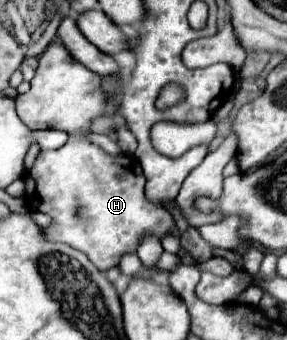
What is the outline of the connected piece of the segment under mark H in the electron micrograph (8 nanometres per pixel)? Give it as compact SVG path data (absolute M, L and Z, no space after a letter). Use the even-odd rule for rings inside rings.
M52 41L48 49L42 53L38 63L38 73L32 79L32 87L28 93L16 97L16 111L18 117L32 129L62 129L69 135L69 140L60 149L40 151L34 167L26 171L26 201L30 209L46 213L54 219L54 223L44 229L46 237L50 241L68 243L70 247L86 253L98 269L108 271L110 267L118 265L118 259L124 253L132 253L138 249L140 237L144 233L154 233L156 237L164 237L168 231L174 235L180 235L172 215L146 199L144 195L144 173L134 157L112 157L106 151L102 151L98 145L88 140L88 133L92 125L92 119L101 115L108 104L108 97L102 91L100 77L94 77L90 69L86 69L82 63L78 63L70 51L60 43Z

